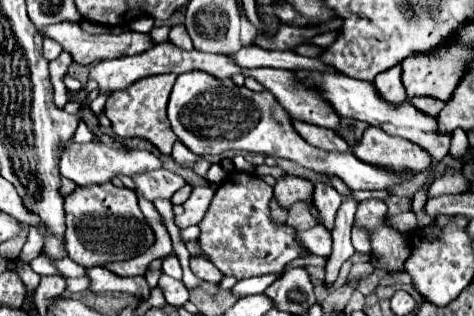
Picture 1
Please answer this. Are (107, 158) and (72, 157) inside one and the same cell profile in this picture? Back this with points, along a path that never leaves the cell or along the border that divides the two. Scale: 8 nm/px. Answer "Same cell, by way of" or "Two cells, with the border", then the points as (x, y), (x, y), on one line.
Same cell, by way of (90, 150)

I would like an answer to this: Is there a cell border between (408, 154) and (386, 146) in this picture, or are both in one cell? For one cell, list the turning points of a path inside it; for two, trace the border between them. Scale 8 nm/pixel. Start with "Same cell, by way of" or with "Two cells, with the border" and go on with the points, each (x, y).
Same cell, by way of (399, 149)

